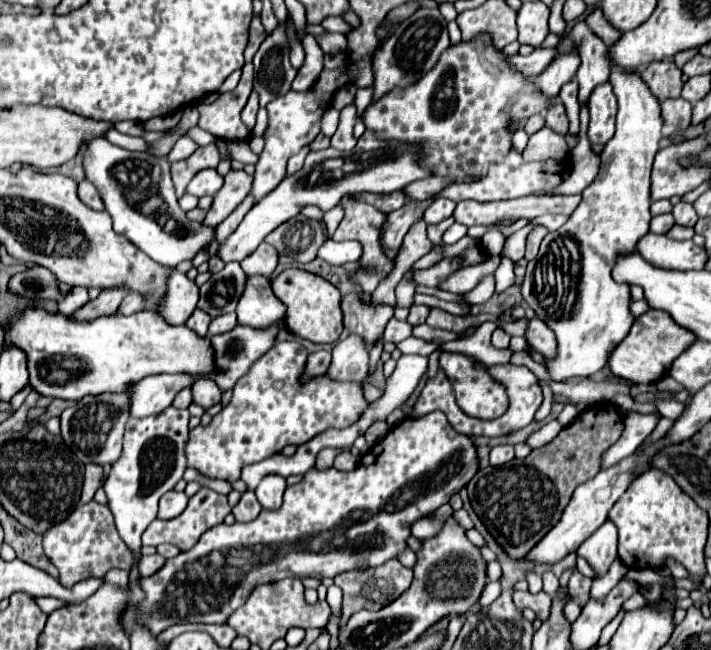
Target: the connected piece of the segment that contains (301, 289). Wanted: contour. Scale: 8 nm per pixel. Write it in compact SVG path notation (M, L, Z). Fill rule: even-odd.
M287 268L271 282L271 286L275 296L287 306L285 326L291 334L315 344L335 344L339 340L343 332L341 294L331 282L299 268Z

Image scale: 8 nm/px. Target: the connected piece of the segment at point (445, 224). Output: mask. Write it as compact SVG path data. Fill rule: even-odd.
M451 216L446 220L443 220L443 222L435 224L435 226L427 226L427 236L431 238L431 242L433 242L433 244L439 244L443 232L445 232L445 230L447 230L454 222L455 220L453 216Z

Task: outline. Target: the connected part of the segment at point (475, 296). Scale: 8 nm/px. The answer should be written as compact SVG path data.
M489 274L489 276L483 276L481 282L471 292L463 294L463 300L471 306L473 304L483 304L487 302L495 292L495 276Z

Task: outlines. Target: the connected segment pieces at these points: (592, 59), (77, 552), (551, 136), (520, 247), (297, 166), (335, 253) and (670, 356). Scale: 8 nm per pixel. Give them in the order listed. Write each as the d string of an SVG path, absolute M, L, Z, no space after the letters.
M579 22L571 38L581 46L581 66L577 70L577 82L579 82L579 104L587 104L591 92L595 86L605 84L611 72L611 64L607 58L607 46L603 46L603 40L597 38L585 22Z
M95 500L77 506L63 522L51 526L51 530L43 534L43 552L59 570L59 582L63 586L73 586L75 582L87 578L103 578L111 568L129 570L133 564L131 550L115 530L111 510L103 504L97 504Z
M543 126L539 132L535 132L525 150L523 150L523 158L527 162L545 162L547 158L567 158L571 152L571 148L567 146L565 136L555 134L549 126Z
M529 224L529 226L525 226L525 228L513 232L513 234L505 240L505 248L503 248L501 256L507 256L509 260L515 260L515 262L521 260L521 258L523 258L523 252L525 252L525 240L527 240L527 236L531 234L531 230L533 230L535 226L537 226L537 224Z
M303 148L299 154L295 154L295 156L289 158L289 164L287 164L287 174L289 176L295 174L295 172L299 172L303 168L303 160L305 160L307 154L309 154L309 148Z
M325 240L325 244L319 248L319 258L323 258L329 264L345 264L359 260L359 254L363 254L363 248L359 242L333 242Z
M649 310L643 316L635 318L627 338L623 338L623 342L619 342L619 346L615 346L607 364L613 374L617 374L625 380L631 380L635 384L653 384L667 374L671 362L683 350L687 350L693 340L695 340L695 336L689 330L675 324L671 320L671 316L663 314L661 310Z

